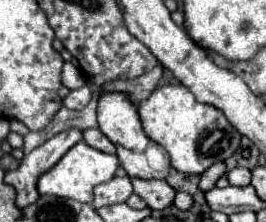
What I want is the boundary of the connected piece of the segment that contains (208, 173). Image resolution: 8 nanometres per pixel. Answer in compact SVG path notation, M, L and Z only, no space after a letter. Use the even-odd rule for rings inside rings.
M222 161L214 163L210 169L206 169L202 175L200 175L200 191L208 191L210 187L216 185L216 181L226 173L226 165Z

